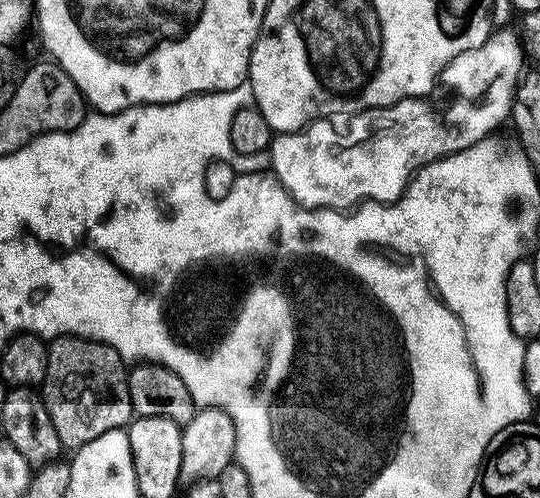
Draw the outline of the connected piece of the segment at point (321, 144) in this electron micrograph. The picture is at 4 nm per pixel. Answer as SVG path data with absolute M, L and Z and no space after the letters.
M495 29L488 36L488 40L484 40L484 44L480 44L480 48L472 48L468 52L464 52L460 56L456 56L448 63L441 72L440 86L443 86L446 91L443 94L435 93L433 97L423 96L420 98L405 98L391 106L381 106L375 110L360 110L357 114L349 115L339 126L333 126L333 121L319 120L310 123L304 130L296 130L293 134L278 134L270 143L268 151L268 159L274 167L272 173L278 179L278 183L286 189L294 199L297 200L299 206L307 208L325 208L328 210L349 211L351 208L357 207L359 204L369 200L372 202L397 202L410 185L411 178L418 173L422 167L432 164L436 160L440 160L444 156L442 150L442 142L446 148L465 148L476 144L482 138L491 137L495 133L494 130L502 121L511 117L514 108L514 91L518 88L518 83L524 74L522 68L522 56L524 58L524 43L520 37L519 31L514 30L498 30Z

